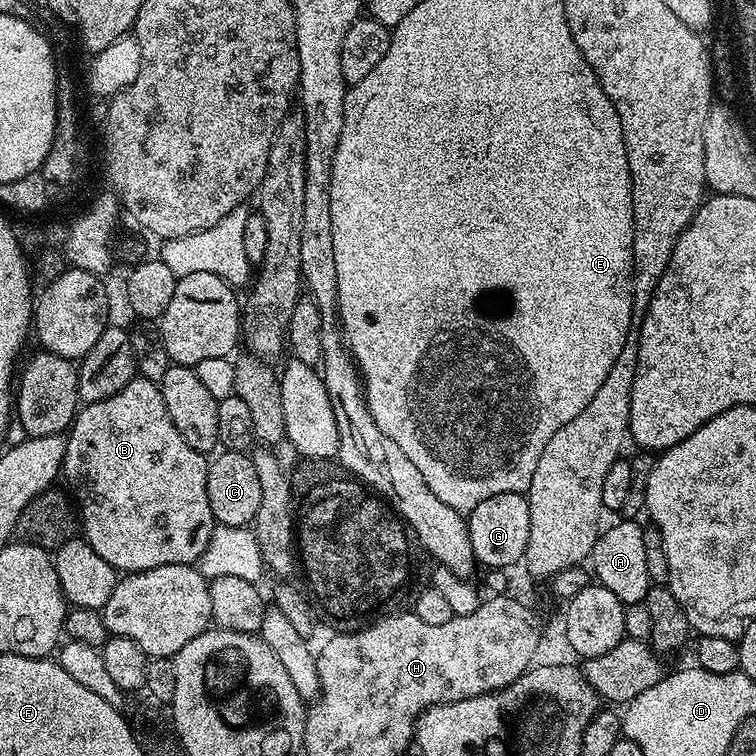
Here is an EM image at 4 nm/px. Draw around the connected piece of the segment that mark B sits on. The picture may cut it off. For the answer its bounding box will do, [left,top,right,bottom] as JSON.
[62,378,217,574]

